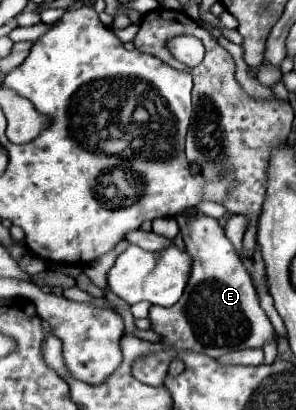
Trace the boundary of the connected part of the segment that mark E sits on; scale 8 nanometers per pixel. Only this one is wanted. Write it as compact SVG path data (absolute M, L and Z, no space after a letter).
M194 210L176 214L174 218L180 226L186 252L192 256L192 272L184 288L184 296L174 306L150 308L152 330L160 334L166 344L174 344L172 350L136 360L132 374L150 386L162 386L168 364L178 350L192 350L220 358L236 348L262 348L274 338L274 328L266 312L260 308L252 278L248 276L232 242L226 238L220 222Z

